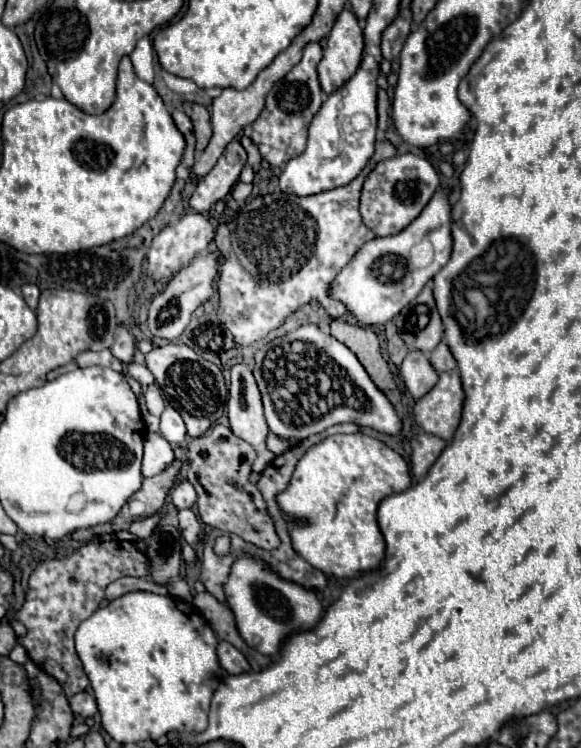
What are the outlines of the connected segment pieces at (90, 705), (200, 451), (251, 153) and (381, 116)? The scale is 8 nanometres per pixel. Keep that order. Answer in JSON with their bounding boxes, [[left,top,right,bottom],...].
[[68,692,98,718],[188,424,280,550],[240,136,260,170],[378,88,390,130]]

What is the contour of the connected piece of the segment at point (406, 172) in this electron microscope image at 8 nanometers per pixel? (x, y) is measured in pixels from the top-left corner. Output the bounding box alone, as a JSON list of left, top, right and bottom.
[360,152,440,236]

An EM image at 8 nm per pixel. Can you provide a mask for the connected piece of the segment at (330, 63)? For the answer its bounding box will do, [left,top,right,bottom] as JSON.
[318,8,364,94]

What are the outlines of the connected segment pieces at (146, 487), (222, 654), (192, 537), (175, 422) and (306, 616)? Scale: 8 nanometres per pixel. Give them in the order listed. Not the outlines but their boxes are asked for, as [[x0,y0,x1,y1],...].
[[132,462,182,518],[218,642,250,674],[178,508,200,544],[160,406,186,444],[224,556,322,656]]

